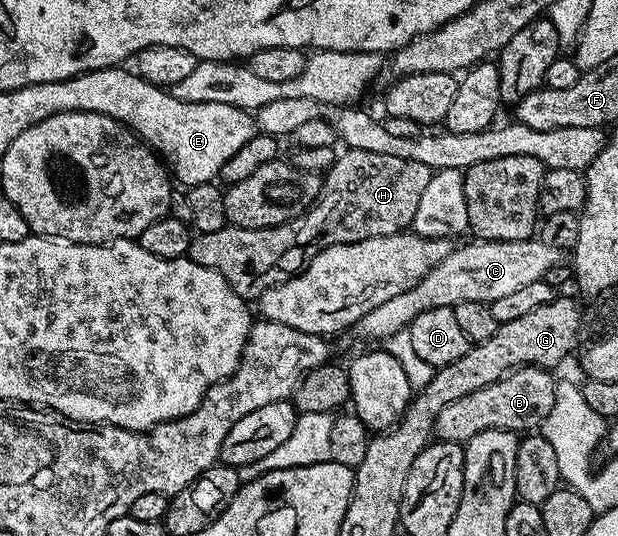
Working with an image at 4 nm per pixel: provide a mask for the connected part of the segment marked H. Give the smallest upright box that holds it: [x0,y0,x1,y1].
[187,149,432,299]

